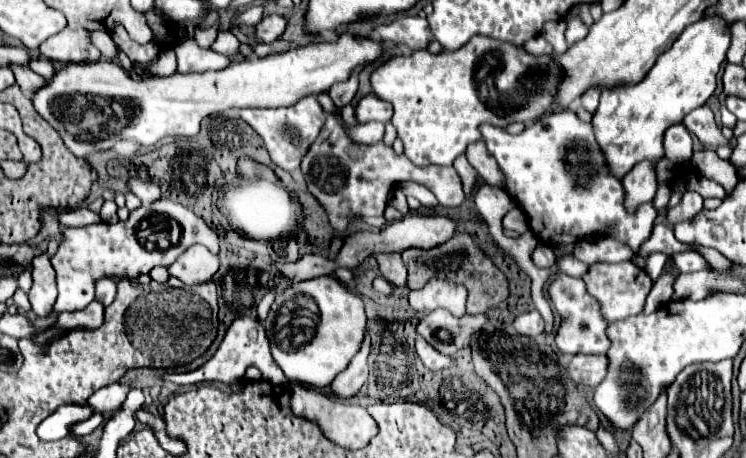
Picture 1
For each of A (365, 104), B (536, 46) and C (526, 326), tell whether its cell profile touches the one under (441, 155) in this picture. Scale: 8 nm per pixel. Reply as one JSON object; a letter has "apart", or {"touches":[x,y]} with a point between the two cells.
{"A":{"touches":[385,101]},"B":{"touches":[533,54]},"C":"apart"}

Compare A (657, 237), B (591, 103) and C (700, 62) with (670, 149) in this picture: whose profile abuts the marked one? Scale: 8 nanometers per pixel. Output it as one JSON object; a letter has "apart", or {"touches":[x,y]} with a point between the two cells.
{"A":"apart","B":"apart","C":{"touches":[663,136]}}

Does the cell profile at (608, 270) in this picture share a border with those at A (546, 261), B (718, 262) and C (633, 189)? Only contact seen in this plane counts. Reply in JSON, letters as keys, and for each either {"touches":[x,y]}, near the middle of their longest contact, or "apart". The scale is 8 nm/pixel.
{"A":"apart","B":"apart","C":"apart"}

